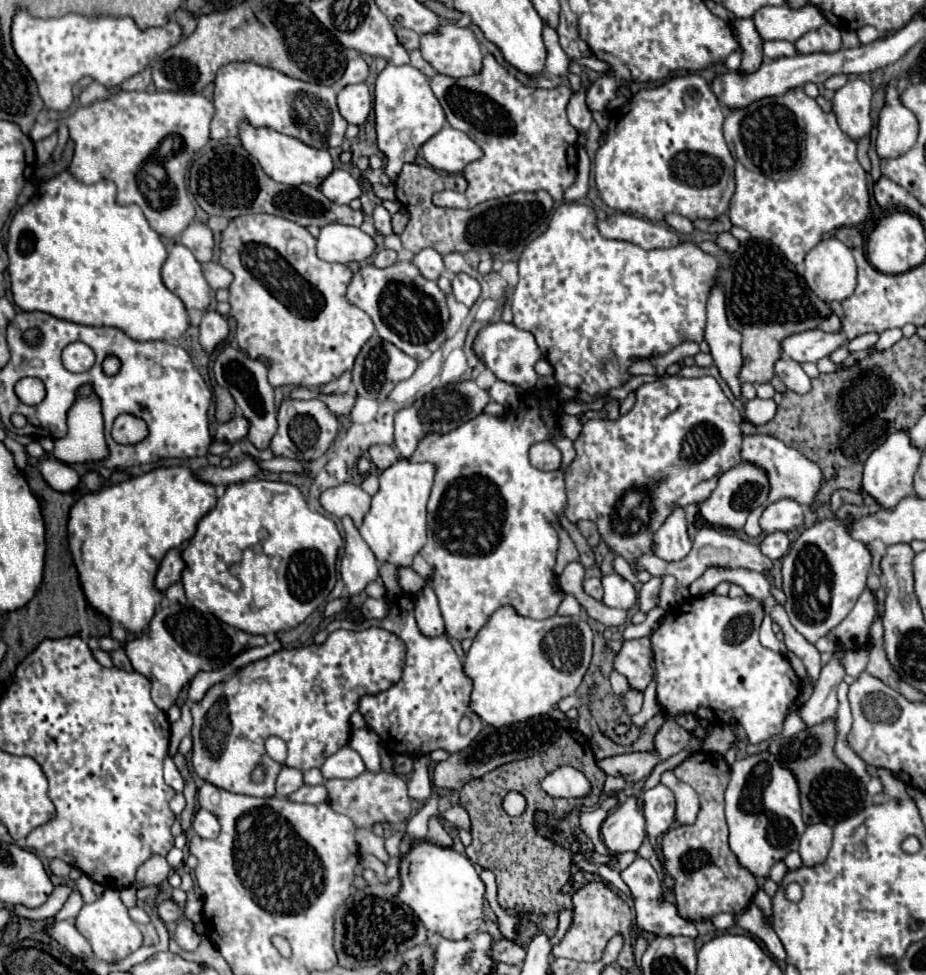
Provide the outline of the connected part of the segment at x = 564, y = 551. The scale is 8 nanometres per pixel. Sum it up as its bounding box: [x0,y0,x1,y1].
[555,526,579,576]

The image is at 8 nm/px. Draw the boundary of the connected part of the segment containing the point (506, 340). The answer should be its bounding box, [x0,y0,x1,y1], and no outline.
[473,320,541,390]

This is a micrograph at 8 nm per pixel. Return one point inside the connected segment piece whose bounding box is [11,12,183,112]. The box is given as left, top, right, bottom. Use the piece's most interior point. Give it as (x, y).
(57, 52)

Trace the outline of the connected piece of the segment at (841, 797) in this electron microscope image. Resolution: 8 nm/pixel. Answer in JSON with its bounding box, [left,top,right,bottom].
[769,720,863,826]

